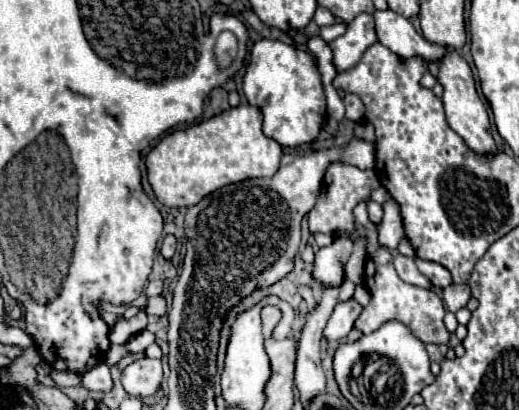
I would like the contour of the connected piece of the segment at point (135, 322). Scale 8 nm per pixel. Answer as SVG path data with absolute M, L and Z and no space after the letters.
M138 311L134 317L130 317L130 319L120 319L116 325L114 325L114 329L112 329L112 333L110 333L110 341L112 343L116 343L116 345L120 345L120 343L126 343L132 335L136 335L136 333L140 333L140 331L144 331L146 329L146 313L144 311Z

